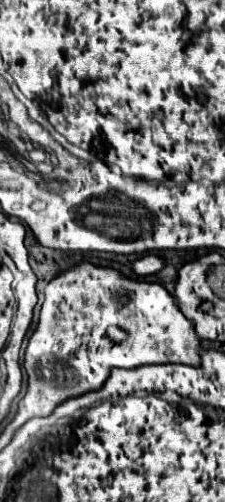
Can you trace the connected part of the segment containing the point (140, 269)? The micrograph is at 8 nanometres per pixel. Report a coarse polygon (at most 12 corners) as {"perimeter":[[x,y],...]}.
{"perimeter":[[145,255],[131,265],[133,275],[157,273],[163,259]]}

